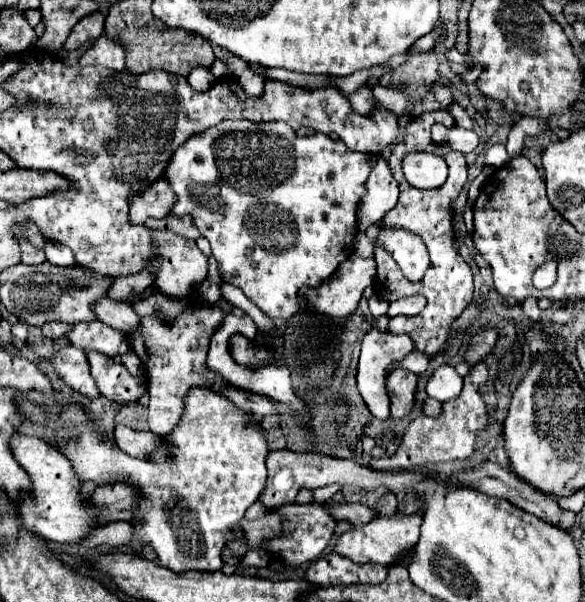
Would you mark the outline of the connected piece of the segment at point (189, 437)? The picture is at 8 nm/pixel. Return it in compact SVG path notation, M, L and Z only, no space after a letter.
M206 387L190 389L188 395L184 397L184 413L182 413L182 419L180 419L178 425L162 439L162 447L164 447L166 453L170 455L170 461L168 461L168 463L152 463L152 461L148 461L148 459L136 459L136 457L126 455L126 453L116 445L116 441L114 441L108 433L104 433L100 427L96 427L92 415L90 415L82 405L78 405L78 403L62 403L62 407L64 407L64 409L62 409L60 417L58 417L56 423L54 423L54 433L56 433L56 439L58 439L58 451L70 461L70 465L72 465L72 469L76 471L78 479L80 479L80 481L94 481L96 487L114 485L114 483L126 483L126 485L130 485L130 487L134 489L134 493L136 493L136 497L138 497L138 499L134 501L134 515L132 515L132 519L130 519L130 525L134 527L134 535L132 535L132 541L128 543L128 547L130 547L130 549L138 549L140 545L150 545L150 547L156 551L156 555L158 555L158 563L160 563L162 567L168 567L168 569L176 571L176 573L198 571L198 569L202 569L202 571L216 571L216 569L222 569L222 549L224 549L224 547L232 541L232 537L234 537L234 535L232 535L232 527L236 527L236 525L242 521L246 509L248 509L252 503L256 503L258 497L262 495L262 491L266 489L266 479L268 479L268 473L266 473L266 457L268 457L270 449L268 449L268 445L266 445L264 431L260 429L260 425L258 425L258 421L254 419L254 415L252 415L250 411L244 411L244 409L236 407L232 401L228 401L224 395L220 395L220 393L212 391L212 389L206 389Z

